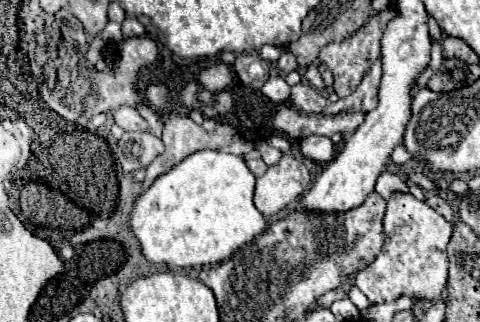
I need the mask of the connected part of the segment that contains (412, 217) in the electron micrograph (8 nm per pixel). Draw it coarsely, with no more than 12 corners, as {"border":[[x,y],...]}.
{"border":[[394,191],[384,249],[356,271],[372,303],[438,301],[452,225]]}

